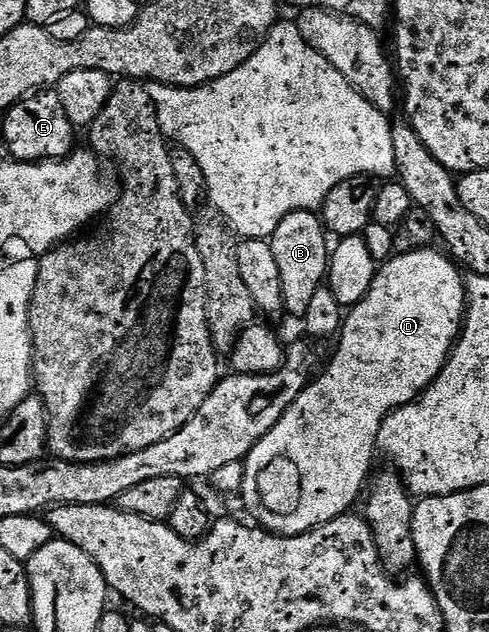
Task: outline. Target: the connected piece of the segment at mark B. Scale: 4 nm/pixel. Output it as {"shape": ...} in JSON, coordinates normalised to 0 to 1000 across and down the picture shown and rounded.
{"shape":[[[648,334],[599,335],[589,339],[564,358],[552,375],[556,402],[564,402],[564,416],[573,426],[573,446],[581,453],[581,484],[591,498],[624,502],[630,483],[646,467],[646,459],[663,453],[675,426],[677,388],[667,388],[671,369]]]}

